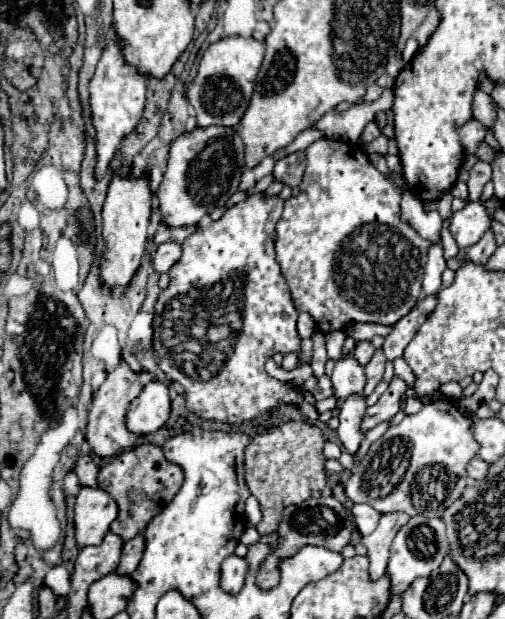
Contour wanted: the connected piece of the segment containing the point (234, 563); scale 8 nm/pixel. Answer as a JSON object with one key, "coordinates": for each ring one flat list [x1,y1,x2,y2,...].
{"coordinates":[[227,556,221,564,221,576,219,576,219,588,229,594,237,594,243,588,247,572,247,562,239,556]]}

